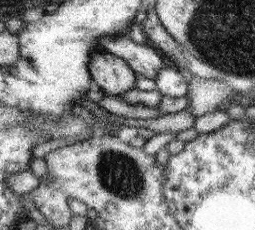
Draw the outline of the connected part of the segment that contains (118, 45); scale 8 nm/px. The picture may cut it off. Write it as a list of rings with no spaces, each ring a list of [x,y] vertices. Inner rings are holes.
[[[128,36],[105,37],[101,45],[106,52],[122,57],[134,70],[149,79],[155,79],[159,70],[165,68],[167,59],[152,45],[139,45]]]

